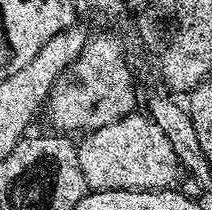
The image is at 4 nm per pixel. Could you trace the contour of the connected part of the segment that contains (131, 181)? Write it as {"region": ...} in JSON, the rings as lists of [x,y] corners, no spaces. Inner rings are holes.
{"region":[[[143,113],[127,114],[125,118],[85,133],[83,138],[84,143],[81,141],[78,146],[78,164],[82,164],[82,176],[86,176],[89,191],[166,190],[177,181],[174,148],[170,140],[166,140],[166,132]]]}

